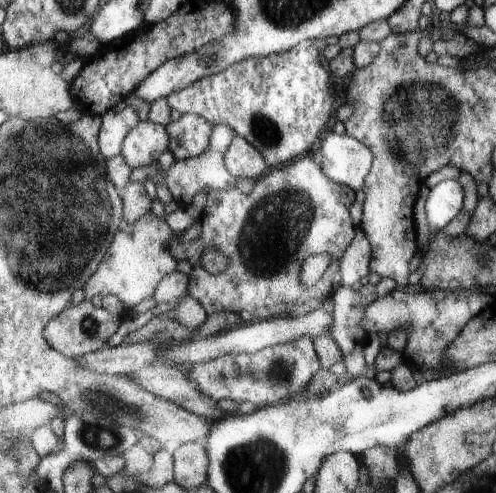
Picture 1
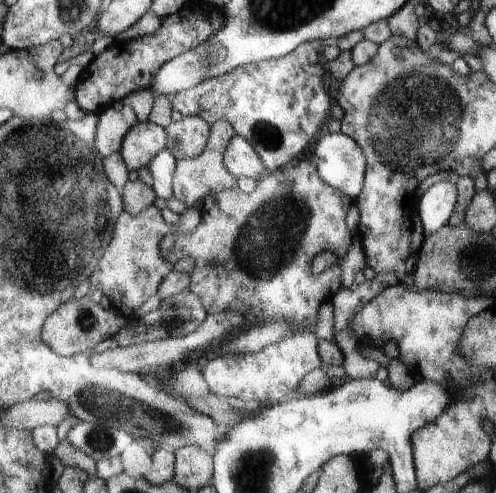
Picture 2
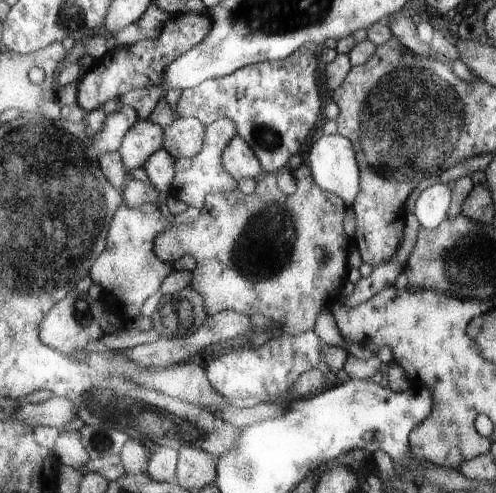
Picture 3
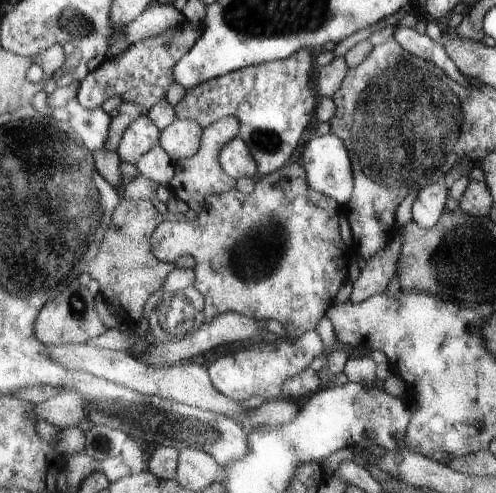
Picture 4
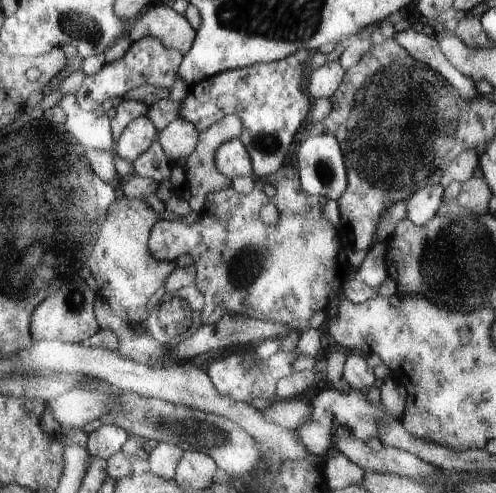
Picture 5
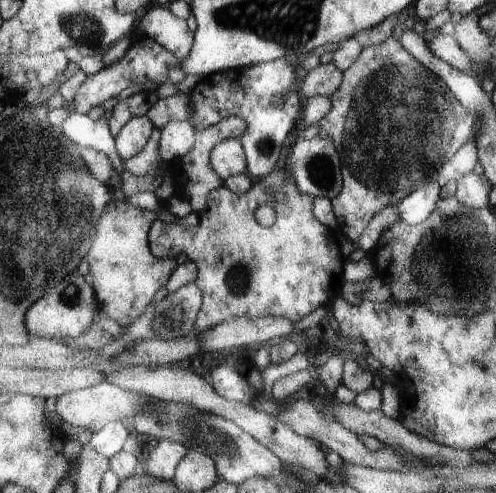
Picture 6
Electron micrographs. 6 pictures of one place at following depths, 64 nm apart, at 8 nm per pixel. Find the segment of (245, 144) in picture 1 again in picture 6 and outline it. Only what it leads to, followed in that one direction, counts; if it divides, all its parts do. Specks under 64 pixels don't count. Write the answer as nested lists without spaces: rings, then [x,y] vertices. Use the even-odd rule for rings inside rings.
[[[225,140],[211,152],[213,170],[227,182],[233,176],[247,174],[249,162],[243,140]]]

